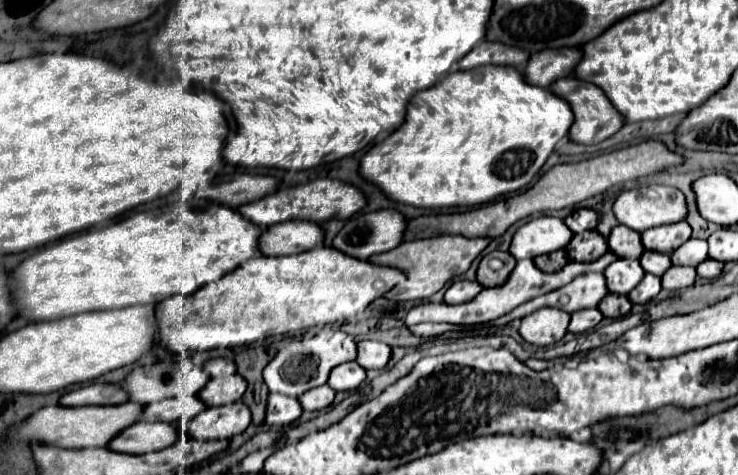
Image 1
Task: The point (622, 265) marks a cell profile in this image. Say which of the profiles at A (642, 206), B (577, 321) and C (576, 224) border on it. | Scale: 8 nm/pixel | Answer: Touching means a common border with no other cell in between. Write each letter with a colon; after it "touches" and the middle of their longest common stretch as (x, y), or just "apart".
A: apart
B: apart
C: apart

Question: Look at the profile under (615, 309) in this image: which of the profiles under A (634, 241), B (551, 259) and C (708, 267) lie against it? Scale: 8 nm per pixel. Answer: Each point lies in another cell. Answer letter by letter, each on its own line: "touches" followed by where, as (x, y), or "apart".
A: apart
B: apart
C: apart

